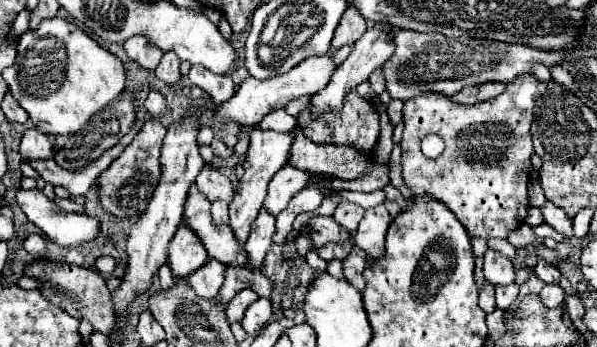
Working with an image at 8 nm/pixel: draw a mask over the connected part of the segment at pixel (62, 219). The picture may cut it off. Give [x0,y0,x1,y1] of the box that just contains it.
[16,189,100,247]

